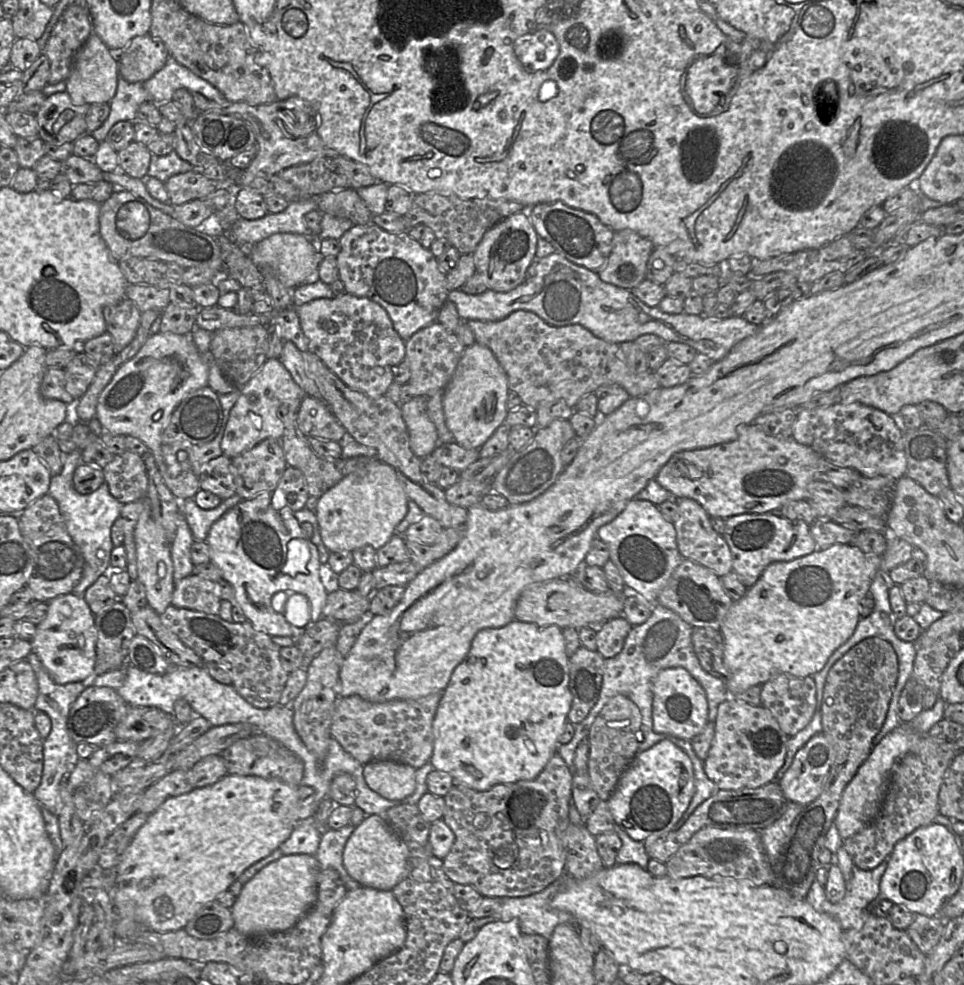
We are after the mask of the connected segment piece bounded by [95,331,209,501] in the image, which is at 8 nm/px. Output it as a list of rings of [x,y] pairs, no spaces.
[[[159,331],[150,334],[135,356],[117,368],[97,402],[95,417],[105,432],[131,435],[144,442],[152,453],[166,485],[179,501],[196,495],[200,490],[199,477],[192,471],[185,451],[179,451],[177,454],[181,473],[175,478],[167,474],[162,453],[162,433],[178,405],[190,393],[208,386],[208,377],[208,358],[198,351],[192,332],[174,334]]]

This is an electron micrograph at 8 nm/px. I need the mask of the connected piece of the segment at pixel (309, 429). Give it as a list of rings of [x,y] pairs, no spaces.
[[[307,395],[298,411],[298,423],[306,437],[340,442],[346,434],[329,406],[323,400]]]

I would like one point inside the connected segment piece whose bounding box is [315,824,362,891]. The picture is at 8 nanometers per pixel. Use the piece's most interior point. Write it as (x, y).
(330, 850)

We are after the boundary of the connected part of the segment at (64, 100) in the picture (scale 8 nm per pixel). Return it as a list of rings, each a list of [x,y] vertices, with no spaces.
[[[66,91],[46,97],[35,115],[38,137],[55,145],[74,143],[86,134],[85,117],[90,105],[75,102]]]

